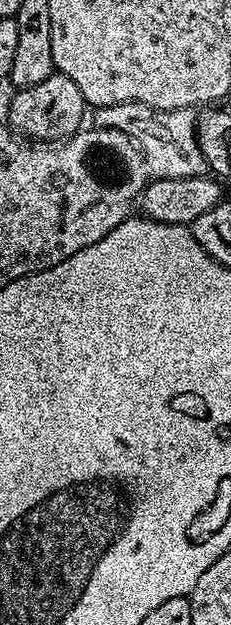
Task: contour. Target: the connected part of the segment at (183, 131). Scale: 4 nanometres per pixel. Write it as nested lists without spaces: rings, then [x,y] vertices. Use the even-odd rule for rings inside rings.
[[[118,103],[94,108],[94,126],[117,129],[133,140],[143,152],[149,171],[156,179],[169,177],[197,177],[208,170],[205,157],[195,139],[197,115],[190,107],[176,111],[155,111],[149,105],[140,103]]]

